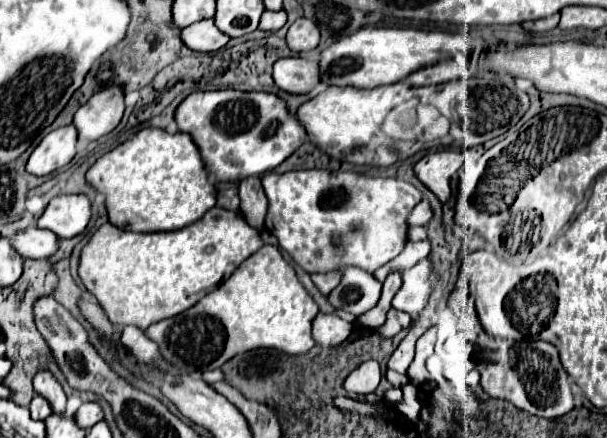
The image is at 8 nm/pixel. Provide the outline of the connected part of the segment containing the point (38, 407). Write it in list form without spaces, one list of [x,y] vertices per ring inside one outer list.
[[[35,396],[29,404],[29,410],[31,410],[33,420],[45,420],[51,414],[51,408],[47,406],[47,400],[43,396]]]

